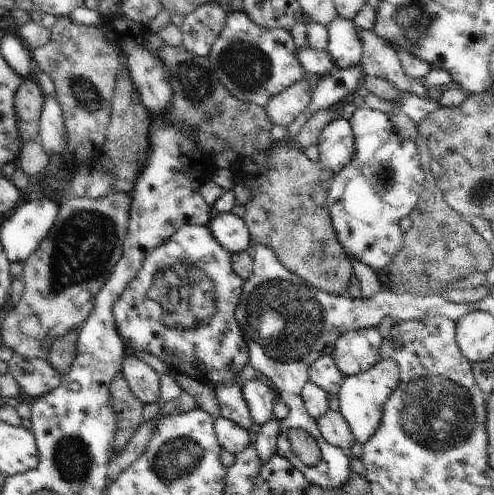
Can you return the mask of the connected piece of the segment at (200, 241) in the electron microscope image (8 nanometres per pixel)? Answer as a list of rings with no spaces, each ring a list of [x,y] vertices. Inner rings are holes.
[[[185,225],[143,261],[136,279],[127,285],[119,300],[113,305],[112,315],[119,336],[129,352],[146,351],[158,357],[178,373],[187,375],[199,383],[211,385],[218,398],[221,416],[251,432],[254,420],[251,418],[241,389],[235,383],[239,372],[248,364],[248,346],[243,338],[243,331],[240,331],[239,325],[235,321],[235,311],[242,295],[244,282],[233,271],[231,257],[232,254],[213,238],[208,226]],[[169,291],[177,291],[177,301],[173,301],[173,295],[169,297]],[[163,299],[171,301],[167,305],[171,305],[169,309],[173,309],[173,311],[167,311],[167,307],[163,305],[165,303]]]

